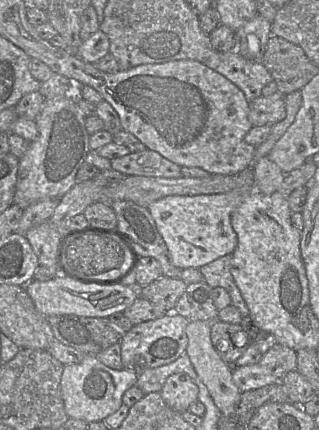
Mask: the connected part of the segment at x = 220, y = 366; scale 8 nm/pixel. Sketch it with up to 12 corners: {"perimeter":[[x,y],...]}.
{"perimeter":[[212,322],[188,323],[186,354],[221,414],[241,392],[210,337]]}

